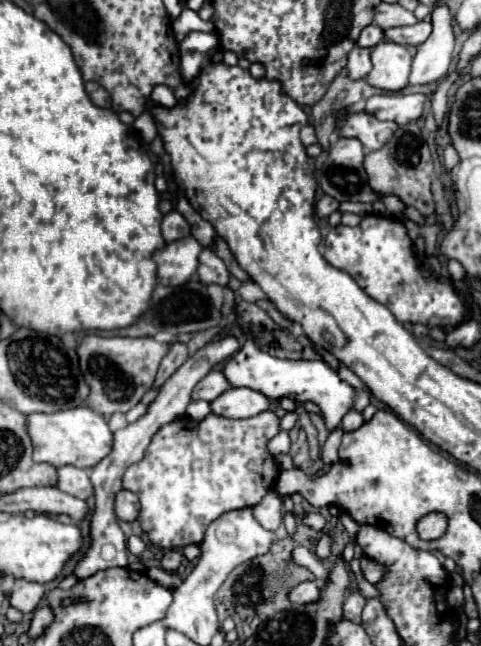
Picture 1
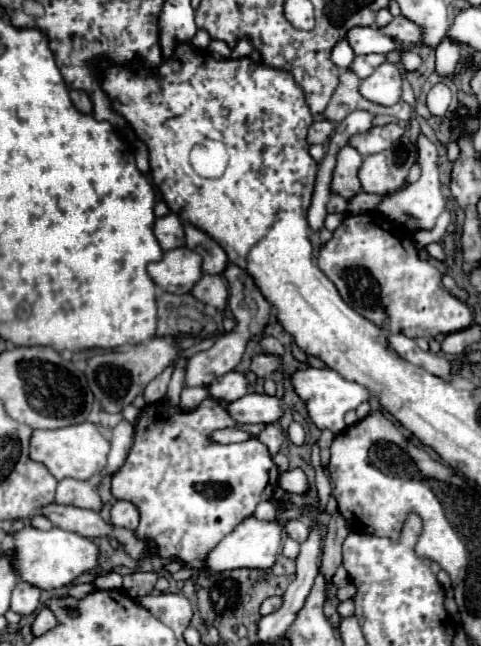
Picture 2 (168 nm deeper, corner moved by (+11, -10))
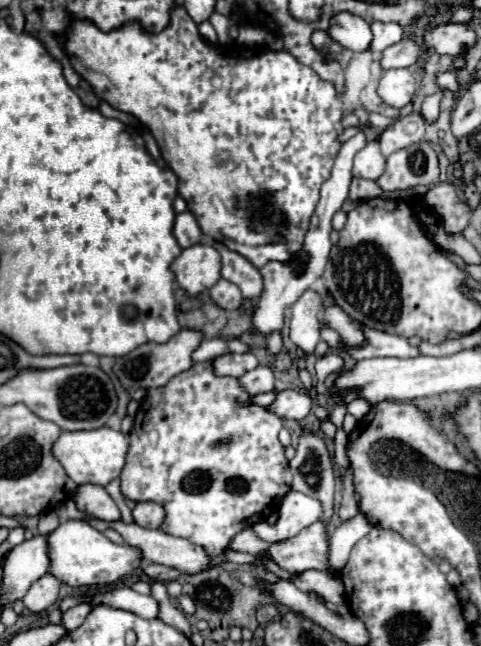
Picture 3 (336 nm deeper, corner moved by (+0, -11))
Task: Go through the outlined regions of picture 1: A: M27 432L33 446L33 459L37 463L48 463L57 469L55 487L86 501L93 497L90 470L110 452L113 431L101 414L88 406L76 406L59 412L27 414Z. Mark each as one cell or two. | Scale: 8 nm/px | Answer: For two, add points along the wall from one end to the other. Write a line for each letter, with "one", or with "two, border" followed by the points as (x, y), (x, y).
A: two, border (57, 469), (61, 465), (70, 464), (89, 470)

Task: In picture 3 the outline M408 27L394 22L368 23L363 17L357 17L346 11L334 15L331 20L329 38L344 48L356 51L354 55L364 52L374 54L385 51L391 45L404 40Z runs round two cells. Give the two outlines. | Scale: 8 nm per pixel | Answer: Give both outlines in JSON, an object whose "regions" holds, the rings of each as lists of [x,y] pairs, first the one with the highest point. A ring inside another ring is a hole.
{"regions":[[[[346,11],[334,15],[331,20],[329,38],[338,42],[344,48],[356,51],[354,55],[361,55],[364,52],[371,52],[372,33],[371,24],[364,20],[363,17],[357,17]]],[[[373,22],[371,23],[374,40],[370,47],[371,53],[378,54],[385,51],[391,45],[397,45],[404,40],[407,26],[394,22]]]]}

